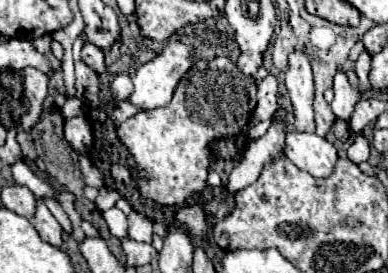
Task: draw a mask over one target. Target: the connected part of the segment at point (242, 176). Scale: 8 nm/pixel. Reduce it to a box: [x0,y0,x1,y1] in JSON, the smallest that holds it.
[228,124,286,192]

